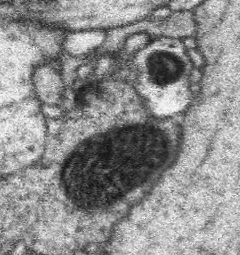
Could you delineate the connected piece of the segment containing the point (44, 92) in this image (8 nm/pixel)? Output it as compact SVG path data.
M51 64L38 65L32 73L32 82L40 103L60 106L62 95L66 91L66 83L60 71L54 69Z

